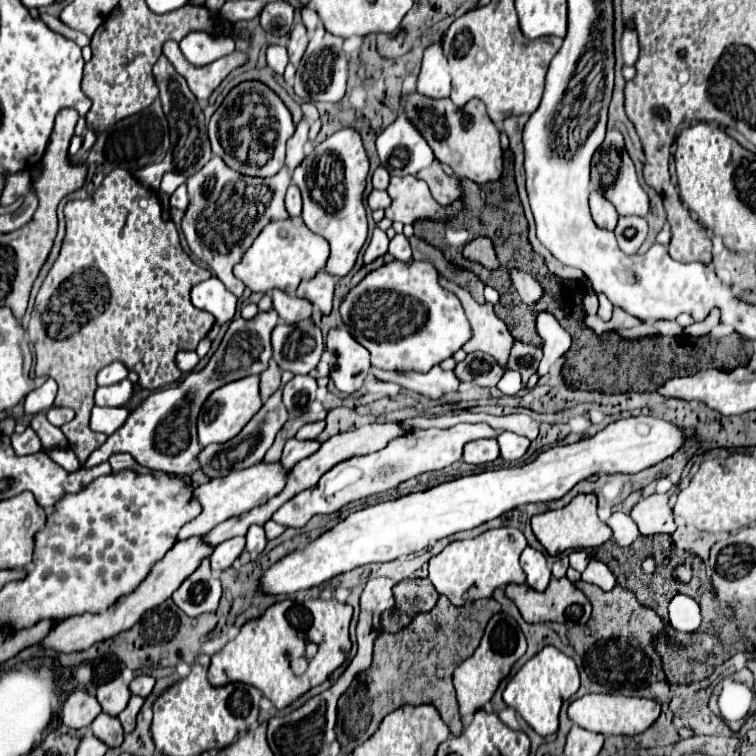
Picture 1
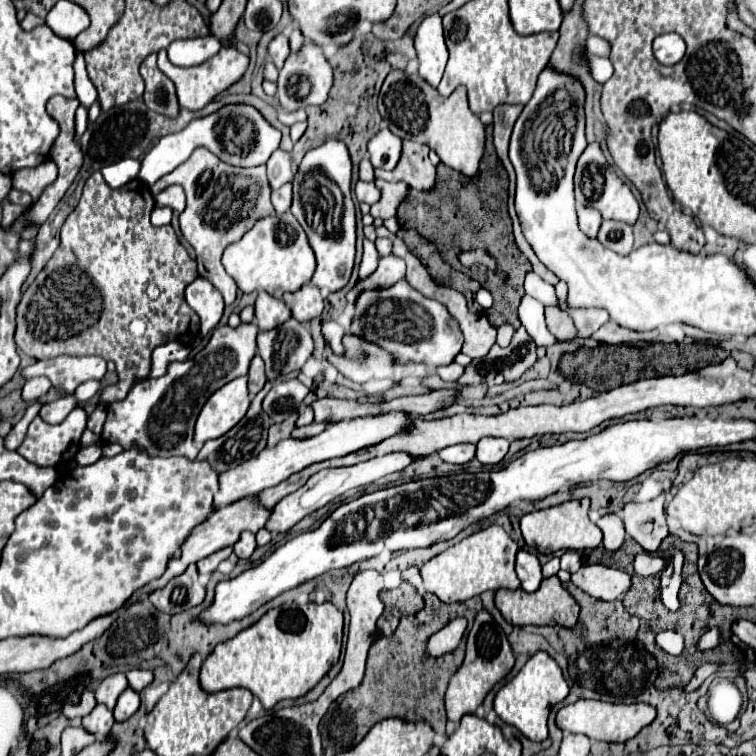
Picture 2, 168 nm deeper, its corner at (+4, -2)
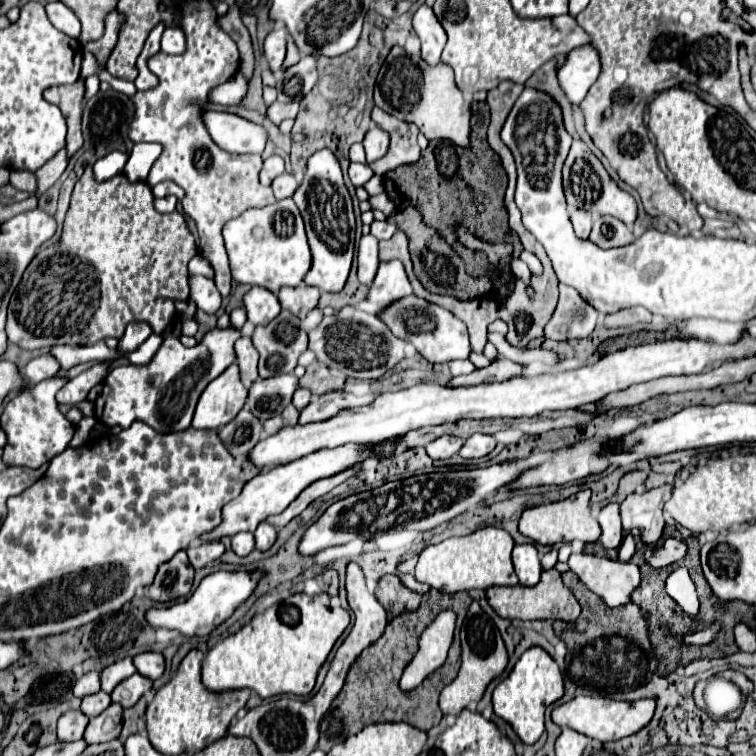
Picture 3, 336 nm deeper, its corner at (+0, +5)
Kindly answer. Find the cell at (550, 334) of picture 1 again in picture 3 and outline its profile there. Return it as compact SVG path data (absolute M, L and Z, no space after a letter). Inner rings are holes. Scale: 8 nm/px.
M514 257L514 259L512 259L512 271L514 271L514 275L516 275L516 277L520 277L520 279L524 281L524 285L528 287L528 289L526 289L526 293L528 293L528 295L532 295L532 287L530 287L530 269L526 267L526 263Z

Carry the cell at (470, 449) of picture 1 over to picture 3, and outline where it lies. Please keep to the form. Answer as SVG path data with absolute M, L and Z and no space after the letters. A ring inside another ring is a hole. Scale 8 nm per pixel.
M442 435L434 443L426 445L426 451L432 459L450 459L462 449L462 445L464 445L464 439L458 439L452 435Z

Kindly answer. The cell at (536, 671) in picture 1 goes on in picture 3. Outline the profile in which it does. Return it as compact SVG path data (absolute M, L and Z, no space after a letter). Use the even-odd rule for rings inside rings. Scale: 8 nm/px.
M530 647L518 659L510 675L498 683L492 695L492 703L494 703L494 713L504 721L508 721L524 743L532 745L546 731L544 727L546 707L558 701L562 695L564 695L564 679L558 669L558 663L542 647Z

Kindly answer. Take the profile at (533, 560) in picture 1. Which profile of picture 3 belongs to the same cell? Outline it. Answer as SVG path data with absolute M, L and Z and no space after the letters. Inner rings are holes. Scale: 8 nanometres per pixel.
M532 543L516 545L512 551L512 561L514 561L516 575L520 579L520 585L536 585L540 581L542 567L540 567L536 545Z

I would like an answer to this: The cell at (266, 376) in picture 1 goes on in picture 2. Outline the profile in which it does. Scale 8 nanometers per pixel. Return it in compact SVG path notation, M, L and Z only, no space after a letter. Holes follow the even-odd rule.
M254 356L250 362L250 370L248 370L248 390L250 396L256 396L262 386L266 384L266 376L264 376L264 362L260 356Z

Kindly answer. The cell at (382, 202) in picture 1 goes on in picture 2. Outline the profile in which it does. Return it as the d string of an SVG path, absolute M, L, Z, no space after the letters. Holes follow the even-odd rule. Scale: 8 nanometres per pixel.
M362 180L356 182L356 198L358 198L358 202L372 204L374 200L378 200L378 196L380 196L380 192L374 186L374 182L362 182Z

